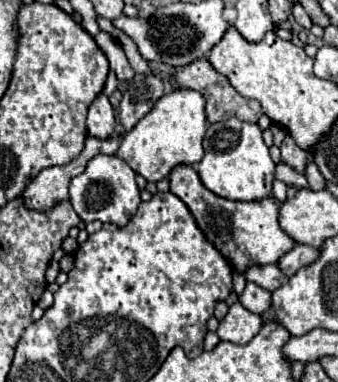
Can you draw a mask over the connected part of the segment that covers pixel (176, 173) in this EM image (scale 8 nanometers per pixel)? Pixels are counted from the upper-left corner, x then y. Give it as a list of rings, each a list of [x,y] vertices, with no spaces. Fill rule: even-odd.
[[[178,165],[170,171],[170,191],[178,195],[192,211],[198,227],[206,239],[226,257],[226,261],[240,273],[250,265],[276,263],[282,253],[294,247],[294,241],[282,233],[278,225],[278,205],[272,197],[262,201],[230,201],[208,191],[192,165]]]

